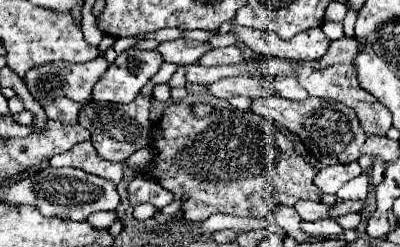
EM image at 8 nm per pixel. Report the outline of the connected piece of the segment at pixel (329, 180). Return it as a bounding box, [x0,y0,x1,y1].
[314,162,362,194]

